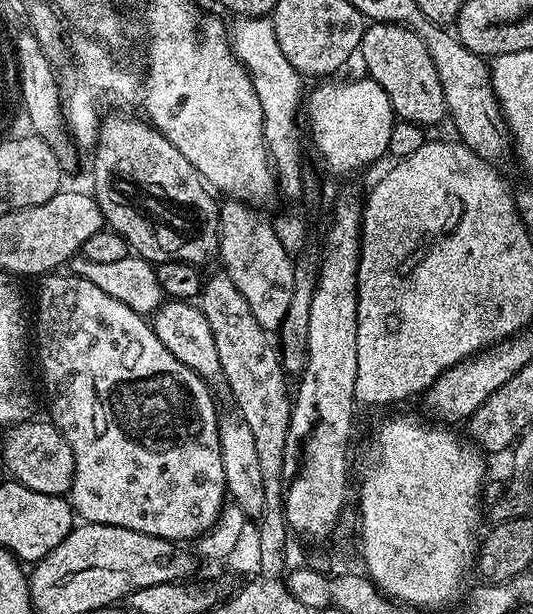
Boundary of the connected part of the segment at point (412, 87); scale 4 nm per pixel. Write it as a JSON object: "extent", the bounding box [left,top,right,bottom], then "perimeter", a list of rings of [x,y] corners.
{"extent":[359,22,447,127],"perimeter":[[[387,22],[373,23],[366,28],[359,61],[365,64],[368,80],[379,83],[391,99],[394,114],[400,120],[410,121],[422,127],[437,125],[447,117],[443,89],[439,83],[439,74],[428,54],[423,40],[405,25],[390,25]]]}

